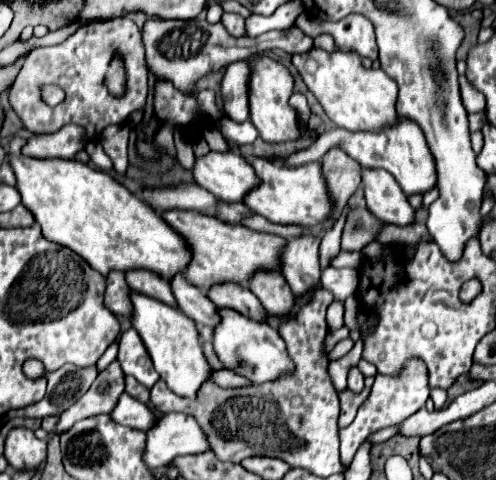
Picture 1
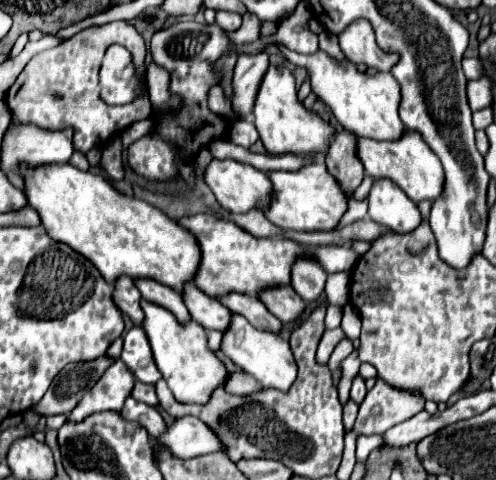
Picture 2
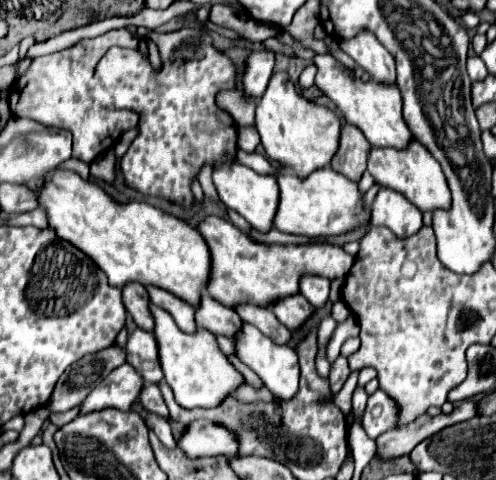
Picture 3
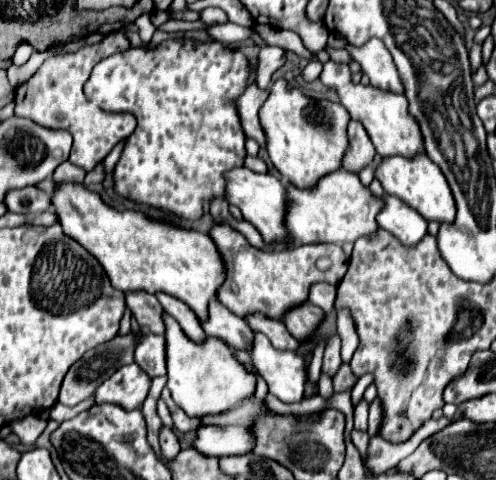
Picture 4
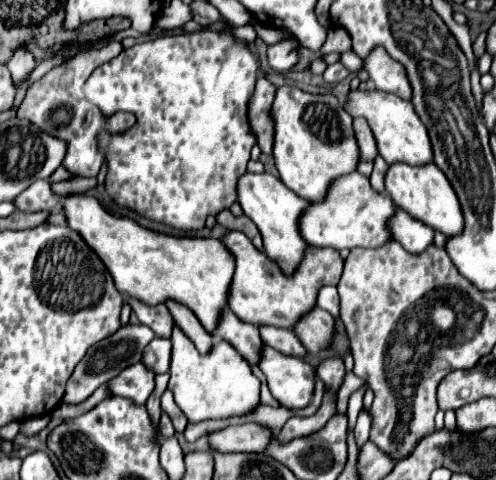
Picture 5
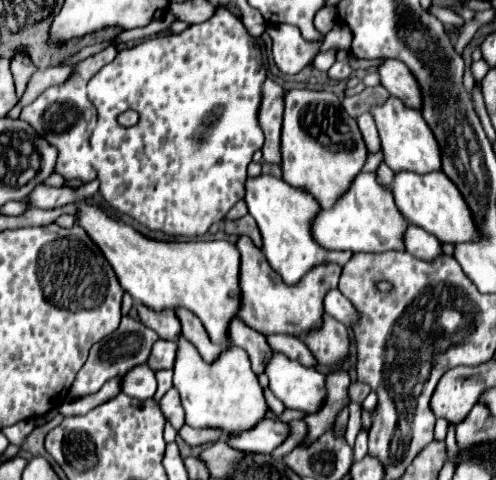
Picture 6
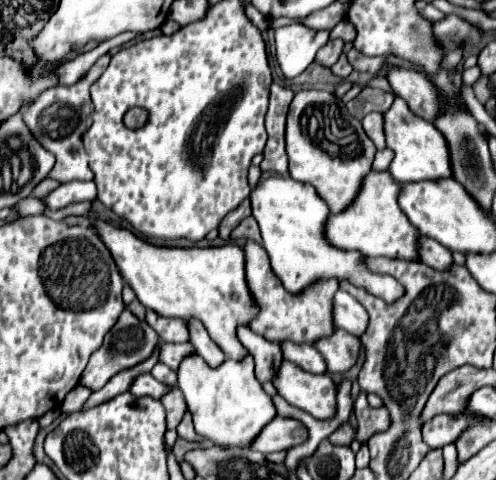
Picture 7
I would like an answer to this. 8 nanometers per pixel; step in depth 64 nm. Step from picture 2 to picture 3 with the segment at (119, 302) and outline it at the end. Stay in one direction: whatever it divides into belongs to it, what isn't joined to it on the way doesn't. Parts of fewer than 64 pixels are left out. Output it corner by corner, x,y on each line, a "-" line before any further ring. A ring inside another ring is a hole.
128,284
128,288
122,288
122,296
124,296
124,306
132,314
138,328
154,332
154,316
150,310
148,290
142,284

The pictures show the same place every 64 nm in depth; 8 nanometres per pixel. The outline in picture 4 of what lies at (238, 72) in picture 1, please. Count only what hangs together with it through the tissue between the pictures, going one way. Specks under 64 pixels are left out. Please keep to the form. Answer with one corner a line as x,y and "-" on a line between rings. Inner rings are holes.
266,46
260,50
260,66
258,66
258,74
256,74
256,82
262,88
268,88
270,76
282,68
286,64
286,50
278,48
278,46

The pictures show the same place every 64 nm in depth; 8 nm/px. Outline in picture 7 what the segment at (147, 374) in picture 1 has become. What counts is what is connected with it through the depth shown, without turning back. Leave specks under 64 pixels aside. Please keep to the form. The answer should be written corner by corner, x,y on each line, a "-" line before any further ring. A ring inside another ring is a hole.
188,342
188,344
160,344
160,362
168,364
172,370
180,368
180,362
188,356
194,356
196,348

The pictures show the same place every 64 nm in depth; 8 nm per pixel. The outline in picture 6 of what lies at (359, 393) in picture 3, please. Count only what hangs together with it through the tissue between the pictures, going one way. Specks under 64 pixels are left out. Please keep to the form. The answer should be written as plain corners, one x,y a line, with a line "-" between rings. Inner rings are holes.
360,430
358,438
356,438
356,446
354,446
354,460
356,460
356,462
360,462
360,460
368,454
368,444
366,444
366,440
368,440
368,434
366,434
364,430

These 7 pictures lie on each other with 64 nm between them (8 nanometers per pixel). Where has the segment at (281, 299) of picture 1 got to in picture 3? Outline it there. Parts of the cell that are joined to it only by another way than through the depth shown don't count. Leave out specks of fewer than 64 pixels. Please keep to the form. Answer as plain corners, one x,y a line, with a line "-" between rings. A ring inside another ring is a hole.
302,294
290,296
288,300
282,300
282,304
274,304
272,312
276,314
276,318
290,330
296,332
300,326
304,326
306,318
310,318
314,314
314,306
308,304
308,300
304,300

